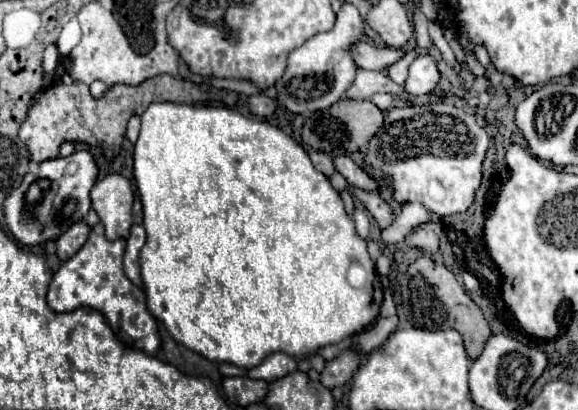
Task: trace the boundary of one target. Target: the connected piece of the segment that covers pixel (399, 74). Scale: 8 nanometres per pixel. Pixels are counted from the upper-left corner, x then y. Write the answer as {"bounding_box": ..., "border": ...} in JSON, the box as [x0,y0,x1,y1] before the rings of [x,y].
{"bounding_box":[389,53,411,85],"border":[[[407,53],[401,61],[397,61],[395,65],[389,67],[389,77],[391,77],[395,83],[403,85],[405,79],[407,79],[407,67],[409,67],[409,63],[411,63],[411,57],[409,57],[409,53]]]}

